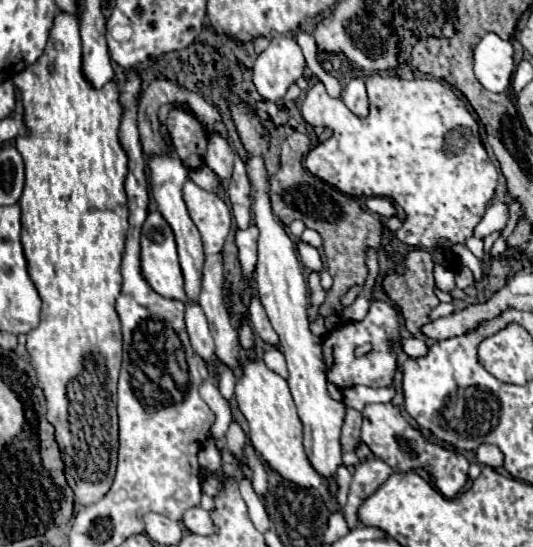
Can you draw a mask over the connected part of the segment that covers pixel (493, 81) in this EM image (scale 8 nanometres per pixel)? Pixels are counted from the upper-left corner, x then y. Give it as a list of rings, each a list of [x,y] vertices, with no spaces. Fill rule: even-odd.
[[[485,34],[475,48],[475,76],[489,90],[503,94],[511,86],[515,70],[513,46],[497,34]]]

